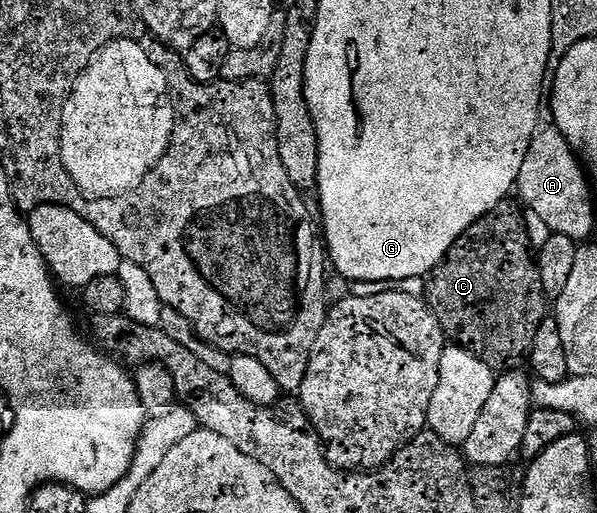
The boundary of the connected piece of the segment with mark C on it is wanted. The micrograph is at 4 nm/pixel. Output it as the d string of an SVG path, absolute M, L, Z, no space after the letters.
M503 204L471 224L454 241L441 262L430 271L424 297L451 343L472 352L476 360L484 360L484 364L495 372L519 369L530 353L532 340L536 340L536 328L540 328L548 316L548 299L540 280L535 251L525 230L523 211Z

